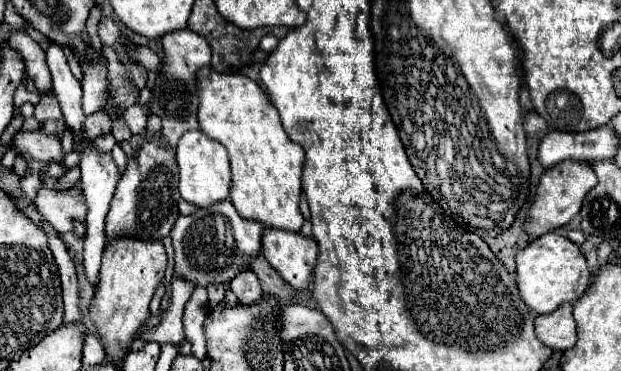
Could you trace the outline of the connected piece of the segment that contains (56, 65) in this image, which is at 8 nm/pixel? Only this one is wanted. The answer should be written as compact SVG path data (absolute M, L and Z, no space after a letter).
M50 43L46 49L46 61L52 73L52 81L54 81L54 93L58 95L58 101L62 105L62 115L66 119L66 125L72 131L80 131L82 123L84 123L84 113L80 107L80 99L82 99L82 85L74 79L74 75L70 73L66 55L62 51L62 47L58 47L58 43Z

